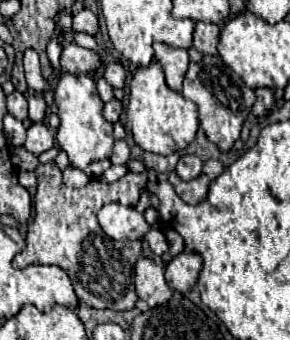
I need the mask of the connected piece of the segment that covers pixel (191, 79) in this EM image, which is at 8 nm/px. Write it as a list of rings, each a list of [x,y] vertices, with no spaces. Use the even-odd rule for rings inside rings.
[[[203,57],[201,63],[189,65],[181,93],[185,99],[191,99],[197,105],[199,125],[205,131],[207,139],[215,143],[221,151],[229,151],[239,139],[243,123],[255,103],[253,89],[249,89],[221,57]]]

